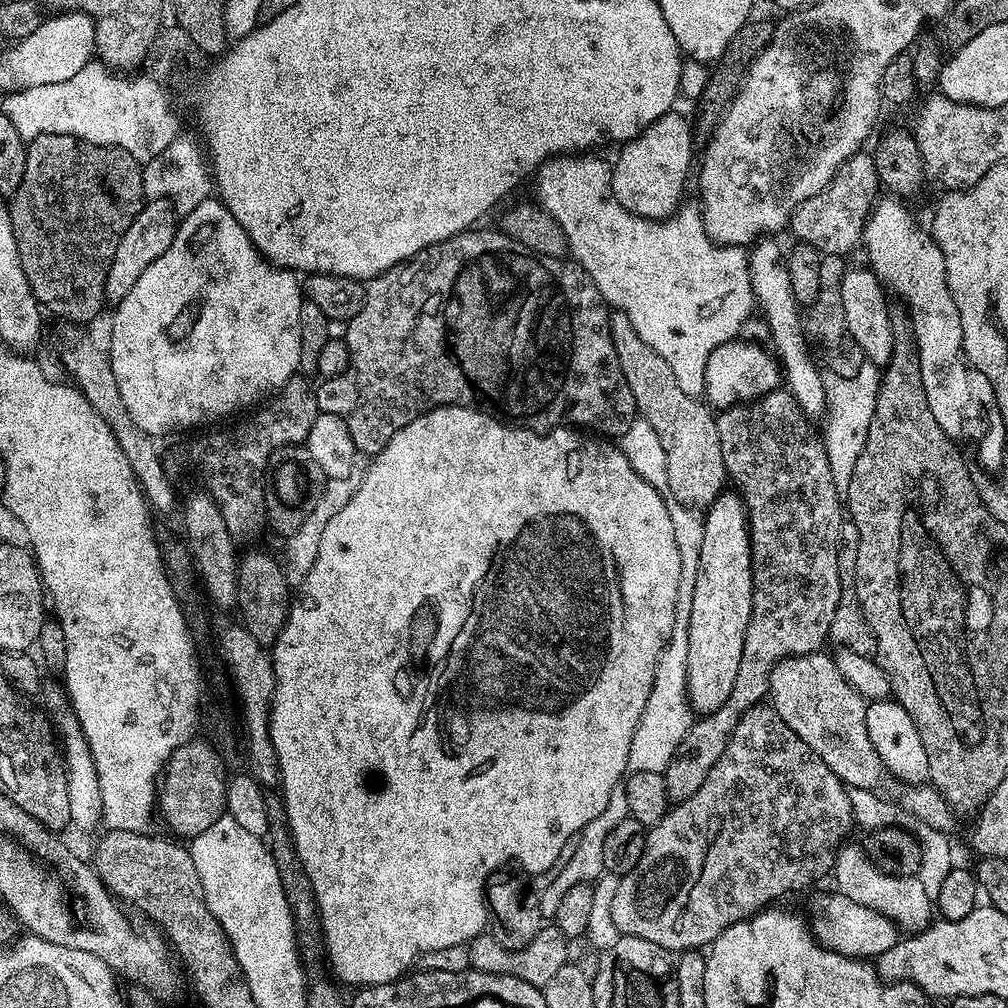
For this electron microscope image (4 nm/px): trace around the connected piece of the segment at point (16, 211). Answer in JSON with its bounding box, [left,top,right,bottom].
[8,134,146,326]

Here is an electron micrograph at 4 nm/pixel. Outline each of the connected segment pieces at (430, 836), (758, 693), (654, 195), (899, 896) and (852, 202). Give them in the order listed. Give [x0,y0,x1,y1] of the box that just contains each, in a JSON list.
[[268,404,682,989],[664,390,842,802],[612,112,694,220],[834,843,934,929],[790,150,881,258]]

